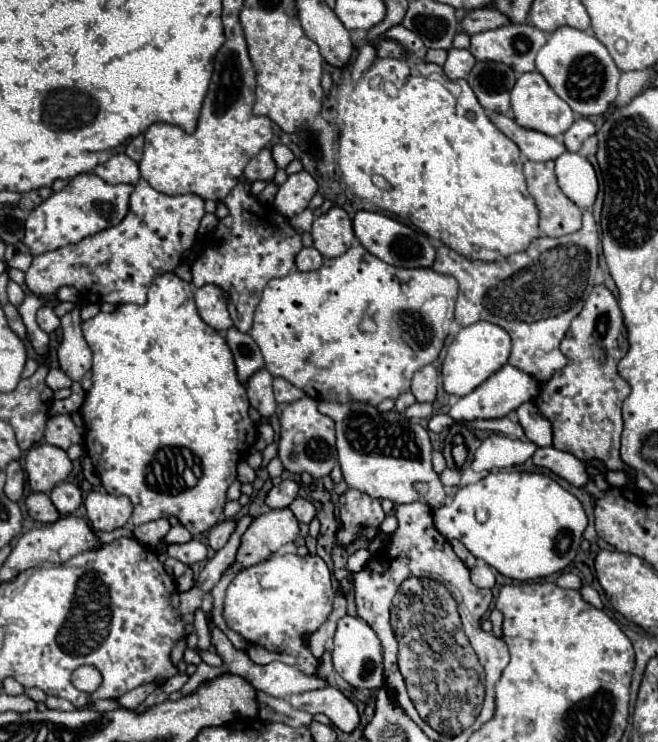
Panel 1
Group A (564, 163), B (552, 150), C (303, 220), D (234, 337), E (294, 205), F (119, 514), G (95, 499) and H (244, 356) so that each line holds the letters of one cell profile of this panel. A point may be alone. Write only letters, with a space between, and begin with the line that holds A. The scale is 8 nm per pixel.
A
B
C
D H
E
F G

